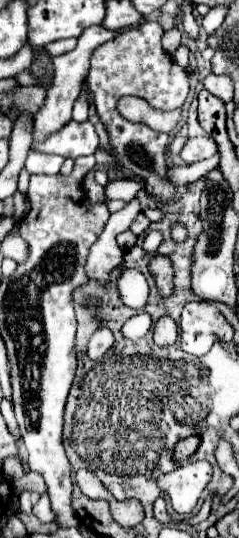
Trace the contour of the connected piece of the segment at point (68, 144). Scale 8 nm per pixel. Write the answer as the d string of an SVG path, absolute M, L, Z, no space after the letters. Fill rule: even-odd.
M71 120L65 128L61 128L59 132L51 134L45 142L39 144L31 144L31 150L41 150L47 154L59 154L65 158L79 158L79 156L87 156L93 154L97 150L99 142L97 142L97 132L93 128L91 122L75 122Z

